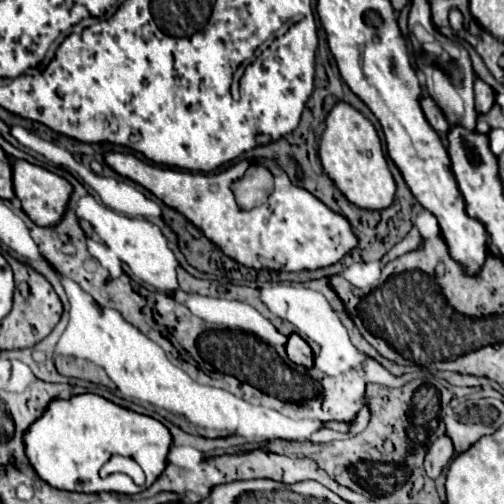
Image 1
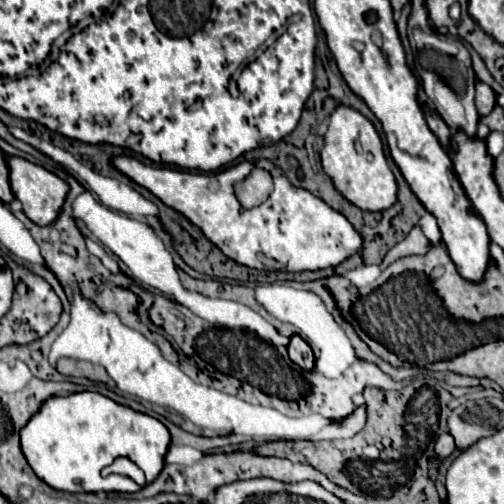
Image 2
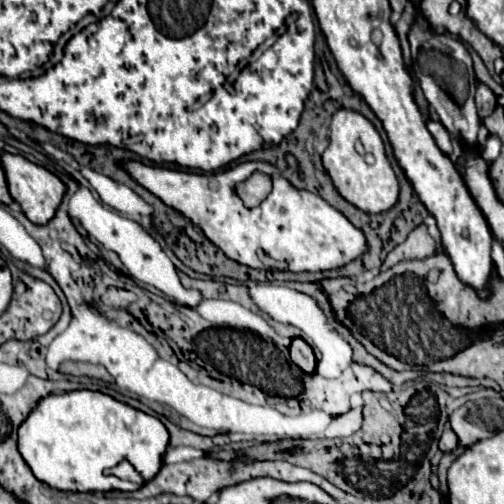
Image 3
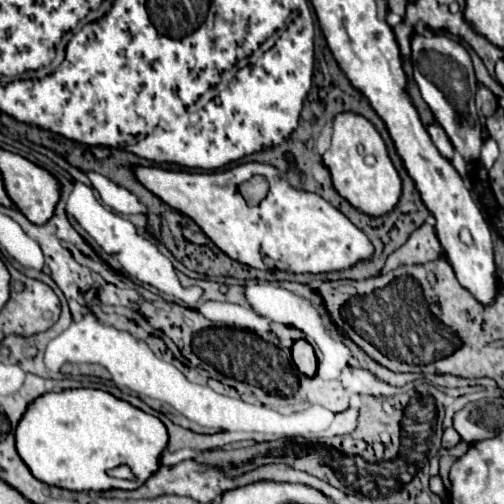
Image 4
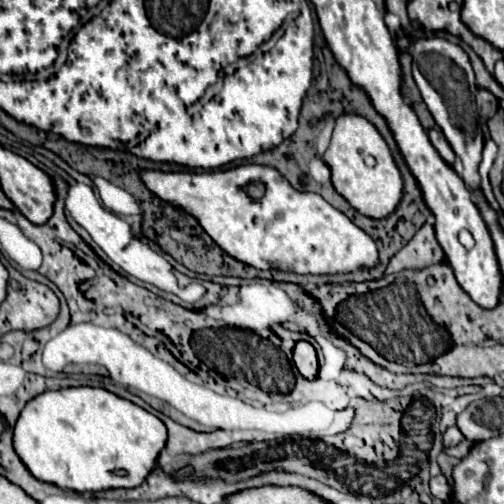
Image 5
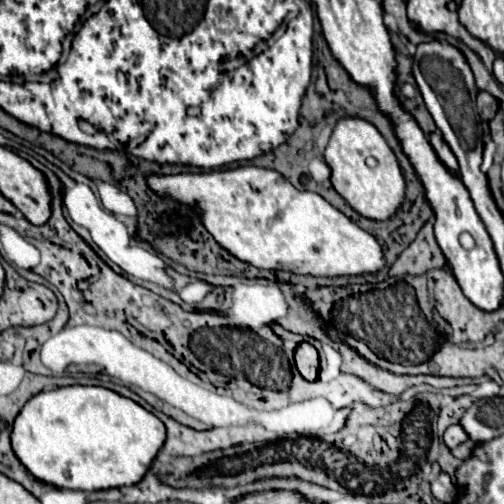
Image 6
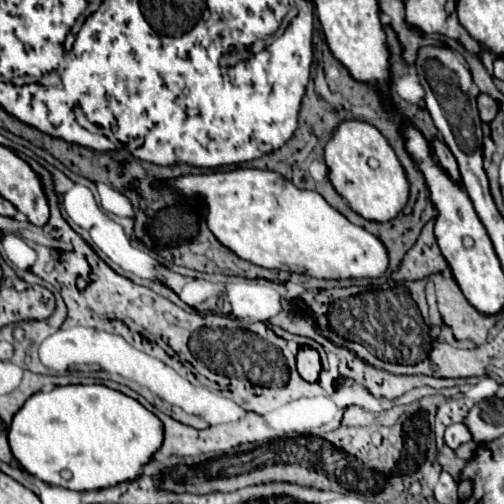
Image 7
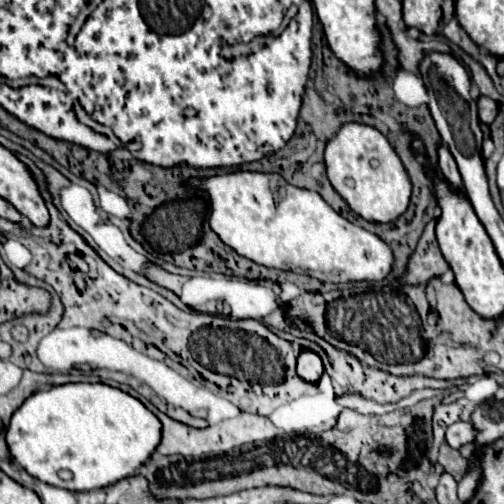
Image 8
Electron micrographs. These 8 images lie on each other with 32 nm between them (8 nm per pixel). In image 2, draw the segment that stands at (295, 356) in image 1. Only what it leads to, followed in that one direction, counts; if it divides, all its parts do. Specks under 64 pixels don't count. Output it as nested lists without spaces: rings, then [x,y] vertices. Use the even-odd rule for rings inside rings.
[[[292,336],[290,346],[288,346],[288,354],[290,354],[290,360],[294,364],[298,364],[302,370],[312,370],[314,368],[312,348],[300,336]]]

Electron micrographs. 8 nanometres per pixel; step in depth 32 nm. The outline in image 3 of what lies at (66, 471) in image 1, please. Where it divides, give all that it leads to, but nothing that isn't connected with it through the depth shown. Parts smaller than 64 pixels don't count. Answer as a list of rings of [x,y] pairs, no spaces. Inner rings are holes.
[[[72,390],[62,394],[48,394],[30,410],[26,420],[18,428],[18,450],[24,462],[30,466],[32,474],[40,482],[46,482],[52,488],[68,492],[134,492],[140,488],[140,484],[120,480],[116,476],[104,476],[104,470],[112,468],[116,462],[128,460],[136,468],[136,472],[140,472],[142,478],[148,482],[162,468],[162,454],[166,446],[168,430],[156,416],[150,416],[124,402],[118,402],[116,398],[102,394],[98,390]]]

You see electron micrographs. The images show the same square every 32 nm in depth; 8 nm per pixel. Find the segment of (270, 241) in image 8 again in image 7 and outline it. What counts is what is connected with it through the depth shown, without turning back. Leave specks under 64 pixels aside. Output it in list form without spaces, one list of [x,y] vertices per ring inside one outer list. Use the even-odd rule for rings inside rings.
[[[238,168],[230,172],[214,172],[200,176],[186,176],[170,184],[172,188],[180,188],[180,192],[188,192],[188,196],[202,196],[206,200],[206,224],[214,232],[214,236],[230,248],[240,258],[262,266],[288,270],[296,274],[308,274],[324,280],[350,280],[350,278],[380,278],[388,268],[388,250],[386,246],[364,228],[348,222],[340,212],[336,212],[318,192],[300,190],[290,184],[278,172],[268,170],[250,170]]]

